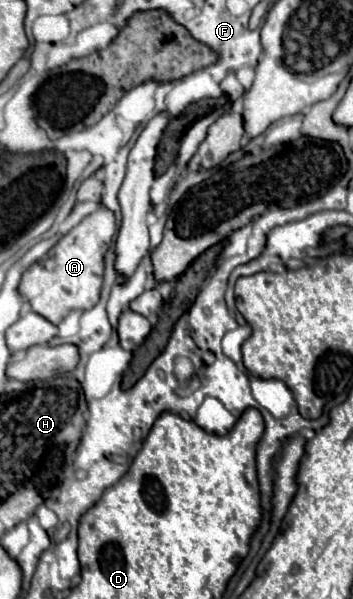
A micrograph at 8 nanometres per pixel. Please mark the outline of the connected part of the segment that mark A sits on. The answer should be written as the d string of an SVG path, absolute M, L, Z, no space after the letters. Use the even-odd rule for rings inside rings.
M99 208L67 232L41 260L27 268L19 284L19 294L31 304L31 310L51 324L59 324L71 310L91 310L99 302L105 268L103 258L113 242L115 230L113 212Z

